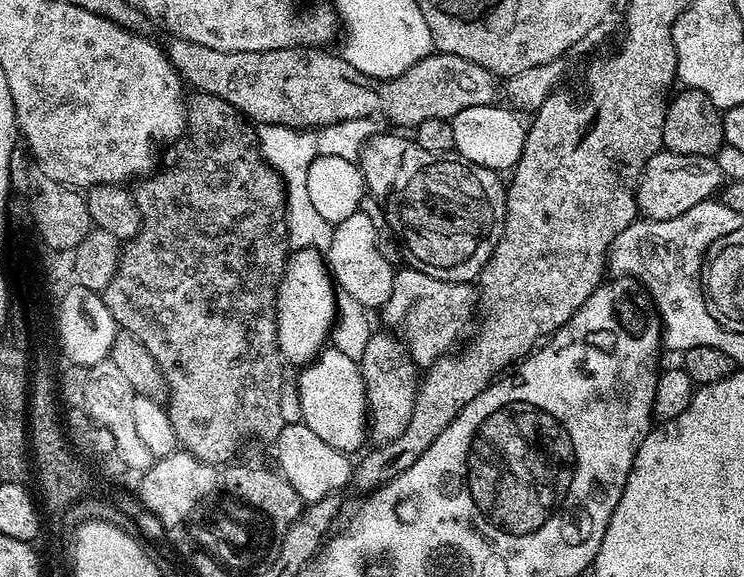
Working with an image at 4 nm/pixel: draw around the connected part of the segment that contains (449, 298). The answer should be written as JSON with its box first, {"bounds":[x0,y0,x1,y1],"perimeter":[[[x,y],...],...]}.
{"bounds":[382,268,478,366],"perimeter":[[[404,268],[401,272],[399,269],[393,275],[392,293],[383,306],[382,315],[392,327],[389,329],[402,333],[408,353],[417,365],[427,366],[455,349],[452,347],[456,339],[467,330],[472,320],[472,307],[478,301],[478,292],[471,283],[439,280],[432,276],[431,271],[416,268]]]}

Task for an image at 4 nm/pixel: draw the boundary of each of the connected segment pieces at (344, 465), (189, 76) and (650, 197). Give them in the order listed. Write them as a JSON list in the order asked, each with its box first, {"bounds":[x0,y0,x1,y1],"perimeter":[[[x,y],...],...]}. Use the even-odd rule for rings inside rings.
[{"bounds":[274,422,354,504],"perimeter":[[[303,422],[295,423],[285,423],[284,429],[274,442],[277,464],[275,467],[280,475],[286,478],[286,482],[290,482],[294,490],[298,490],[301,500],[308,504],[317,504],[327,496],[336,496],[339,488],[350,484],[354,476],[354,464],[353,461],[348,461],[351,460],[349,453],[334,450],[334,446],[322,442],[322,438],[318,438],[318,434],[314,434],[314,430],[310,430],[310,426]]]},{"bounds":[166,38,498,130],"perimeter":[[[183,38],[173,41],[166,48],[168,59],[191,87],[193,84],[200,92],[208,92],[230,102],[230,106],[238,109],[241,116],[259,125],[281,124],[291,128],[319,130],[329,124],[340,124],[343,120],[367,120],[385,116],[386,119],[393,120],[396,124],[405,124],[408,130],[412,130],[416,125],[426,122],[426,118],[451,121],[460,110],[469,109],[470,106],[495,105],[498,100],[498,77],[493,72],[474,62],[466,62],[466,58],[458,58],[445,52],[436,52],[410,66],[401,76],[377,83],[373,77],[350,66],[343,55],[331,56],[328,50],[321,50],[316,46],[275,48],[265,52],[223,52],[198,46],[198,42]]]},{"bounds":[636,150,726,220],"perimeter":[[[661,150],[646,162],[643,174],[636,183],[636,206],[639,215],[646,220],[669,220],[686,214],[703,200],[717,195],[726,177],[720,172],[719,159],[711,156],[683,156]]]}]

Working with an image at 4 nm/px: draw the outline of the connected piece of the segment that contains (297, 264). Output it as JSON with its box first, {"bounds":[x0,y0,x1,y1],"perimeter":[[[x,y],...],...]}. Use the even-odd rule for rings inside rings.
{"bounds":[276,250,337,365],"perimeter":[[[296,250],[289,255],[280,289],[276,291],[276,341],[289,365],[307,365],[329,343],[332,326],[336,323],[337,295],[332,273],[319,251]]]}

